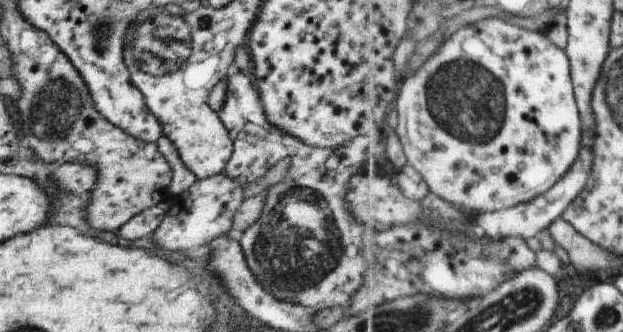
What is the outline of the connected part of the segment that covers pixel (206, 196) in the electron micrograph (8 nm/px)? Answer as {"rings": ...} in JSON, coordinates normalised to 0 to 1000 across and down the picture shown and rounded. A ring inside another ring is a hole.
{"rings":[[[361,518],[316,539],[294,584],[286,584],[255,681],[242,705],[246,735],[265,759],[294,759],[339,729],[342,717],[364,705],[371,693],[371,663],[393,602],[390,554],[384,542],[364,536]],[[287,587],[287,590],[286,590]]]}

